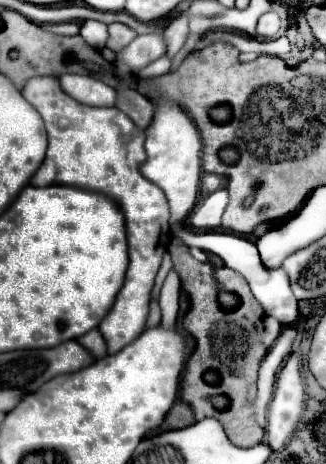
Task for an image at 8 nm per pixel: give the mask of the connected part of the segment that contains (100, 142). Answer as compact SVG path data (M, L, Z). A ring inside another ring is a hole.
M33 76L21 90L23 98L37 108L45 120L49 136L47 156L41 168L33 174L33 186L67 184L91 192L103 192L111 198L125 216L127 242L129 242L129 268L125 284L119 290L113 308L101 320L99 330L107 340L107 352L119 352L125 348L145 326L149 314L149 298L153 278L161 266L161 258L171 240L169 230L169 204L155 184L151 184L139 172L139 164L145 156L145 132L133 124L133 120L117 108L85 106L65 94L55 76Z

